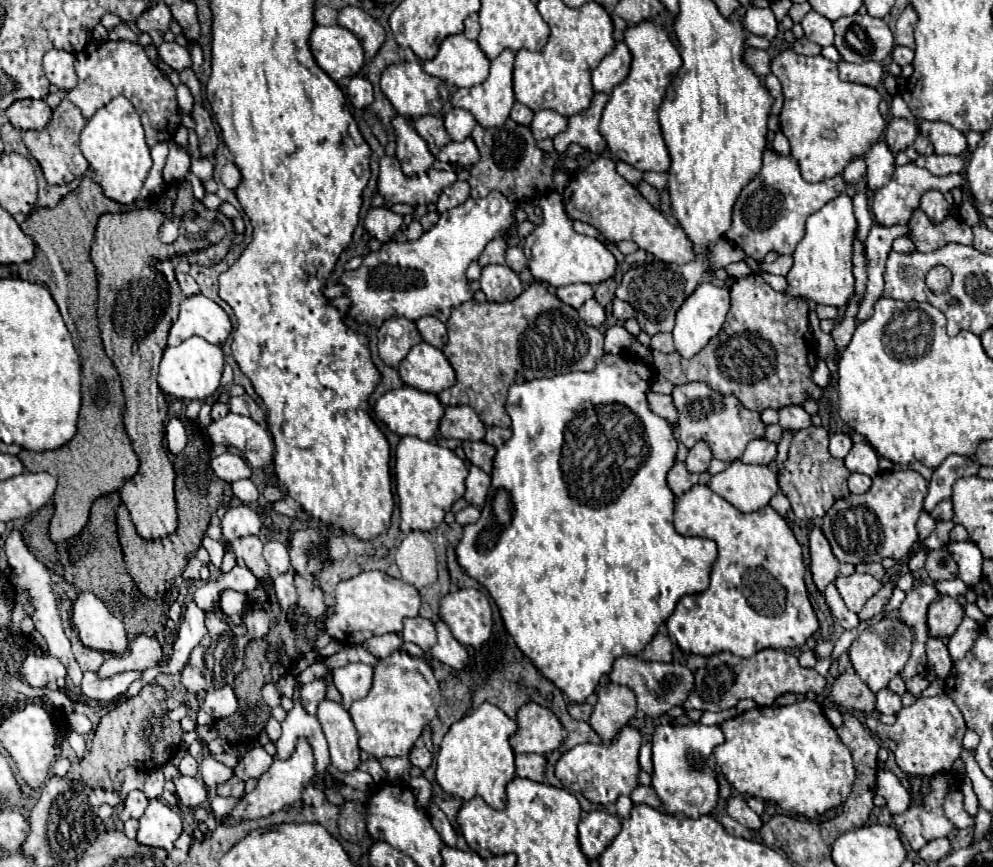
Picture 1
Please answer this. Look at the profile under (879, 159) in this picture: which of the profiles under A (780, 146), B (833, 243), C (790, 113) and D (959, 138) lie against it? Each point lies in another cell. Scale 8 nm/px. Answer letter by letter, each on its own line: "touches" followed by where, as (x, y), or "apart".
A: apart
B: apart
C: touches (871, 147)
D: apart

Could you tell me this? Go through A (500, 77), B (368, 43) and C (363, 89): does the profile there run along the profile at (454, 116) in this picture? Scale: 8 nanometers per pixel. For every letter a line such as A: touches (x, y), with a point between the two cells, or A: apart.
A: touches (468, 111)
B: apart
C: apart

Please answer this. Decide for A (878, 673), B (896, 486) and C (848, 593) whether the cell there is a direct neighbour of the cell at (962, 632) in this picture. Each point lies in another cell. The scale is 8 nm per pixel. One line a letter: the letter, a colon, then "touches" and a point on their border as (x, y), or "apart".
A: apart
B: apart
C: apart

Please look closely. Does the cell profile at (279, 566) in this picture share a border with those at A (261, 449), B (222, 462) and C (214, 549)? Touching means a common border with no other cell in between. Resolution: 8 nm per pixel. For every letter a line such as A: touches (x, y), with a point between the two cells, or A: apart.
A: apart
B: apart
C: apart

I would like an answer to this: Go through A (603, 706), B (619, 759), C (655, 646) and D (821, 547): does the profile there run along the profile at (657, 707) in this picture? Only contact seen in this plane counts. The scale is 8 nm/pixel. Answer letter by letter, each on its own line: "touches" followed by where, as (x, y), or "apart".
A: touches (630, 689)
B: apart
C: touches (658, 661)
D: apart

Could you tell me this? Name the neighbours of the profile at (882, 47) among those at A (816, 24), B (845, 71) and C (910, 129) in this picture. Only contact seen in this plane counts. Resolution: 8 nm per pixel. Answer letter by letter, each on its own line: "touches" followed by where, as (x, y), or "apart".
A: touches (833, 32)
B: touches (862, 62)
C: apart

